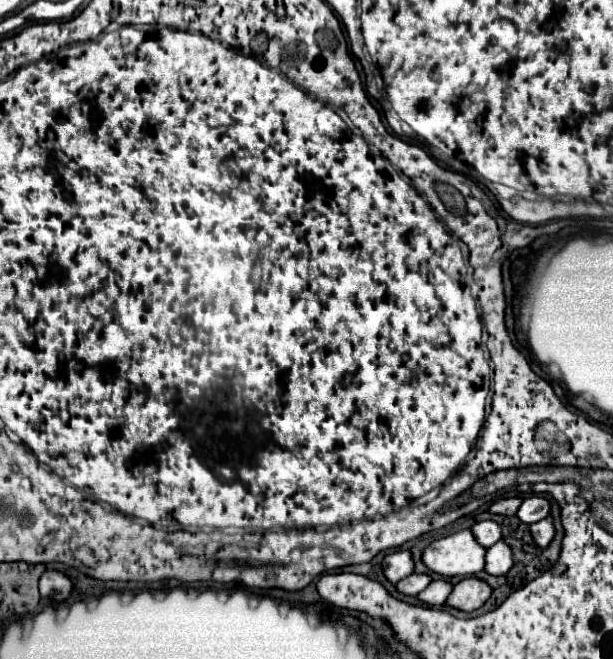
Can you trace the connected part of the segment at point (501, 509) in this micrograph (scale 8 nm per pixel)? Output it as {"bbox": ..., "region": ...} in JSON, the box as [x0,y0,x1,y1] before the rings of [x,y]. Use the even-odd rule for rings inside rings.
{"bbox":[489,497,521,515],"region":[[[521,497],[497,499],[497,501],[491,503],[489,513],[495,513],[495,515],[515,515],[515,511],[519,509],[519,503],[521,503]]]}

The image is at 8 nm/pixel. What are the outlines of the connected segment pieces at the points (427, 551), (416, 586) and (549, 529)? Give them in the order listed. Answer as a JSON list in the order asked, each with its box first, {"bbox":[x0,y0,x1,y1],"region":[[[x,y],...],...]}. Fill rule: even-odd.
[{"bbox":[423,529,485,577],"region":[[[469,529],[441,537],[423,549],[423,563],[429,571],[443,577],[467,577],[483,571],[485,549]]]},{"bbox":[395,573,431,595],"region":[[[413,573],[413,575],[405,577],[405,579],[401,579],[395,587],[397,587],[397,591],[403,593],[403,595],[417,595],[417,593],[423,591],[429,583],[431,583],[429,575],[417,575],[417,573]]]},{"bbox":[529,517,555,549],"region":[[[547,517],[547,519],[537,521],[537,523],[529,525],[529,531],[531,531],[531,535],[533,535],[535,545],[537,545],[539,549],[545,549],[545,547],[551,543],[553,535],[555,535],[555,529],[553,529],[553,519],[551,519],[551,517]]]}]

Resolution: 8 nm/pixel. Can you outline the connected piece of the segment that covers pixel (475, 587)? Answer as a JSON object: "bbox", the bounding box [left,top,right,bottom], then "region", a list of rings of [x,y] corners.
{"bbox":[445,577,491,613],"region":[[[475,577],[461,579],[453,587],[453,591],[447,597],[445,605],[453,607],[453,609],[459,609],[459,611],[471,613],[471,611],[479,609],[489,599],[489,595],[491,595],[491,587],[485,581],[475,579]]]}

